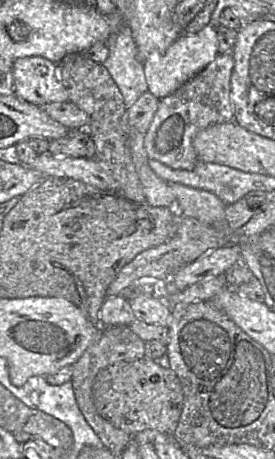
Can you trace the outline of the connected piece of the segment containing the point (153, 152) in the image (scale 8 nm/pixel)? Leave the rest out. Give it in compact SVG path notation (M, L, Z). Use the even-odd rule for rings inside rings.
M219 53L202 71L173 94L160 99L158 109L145 133L144 146L149 159L172 169L191 170L199 159L192 142L195 135L213 124L233 121L231 76L235 66L232 53Z

